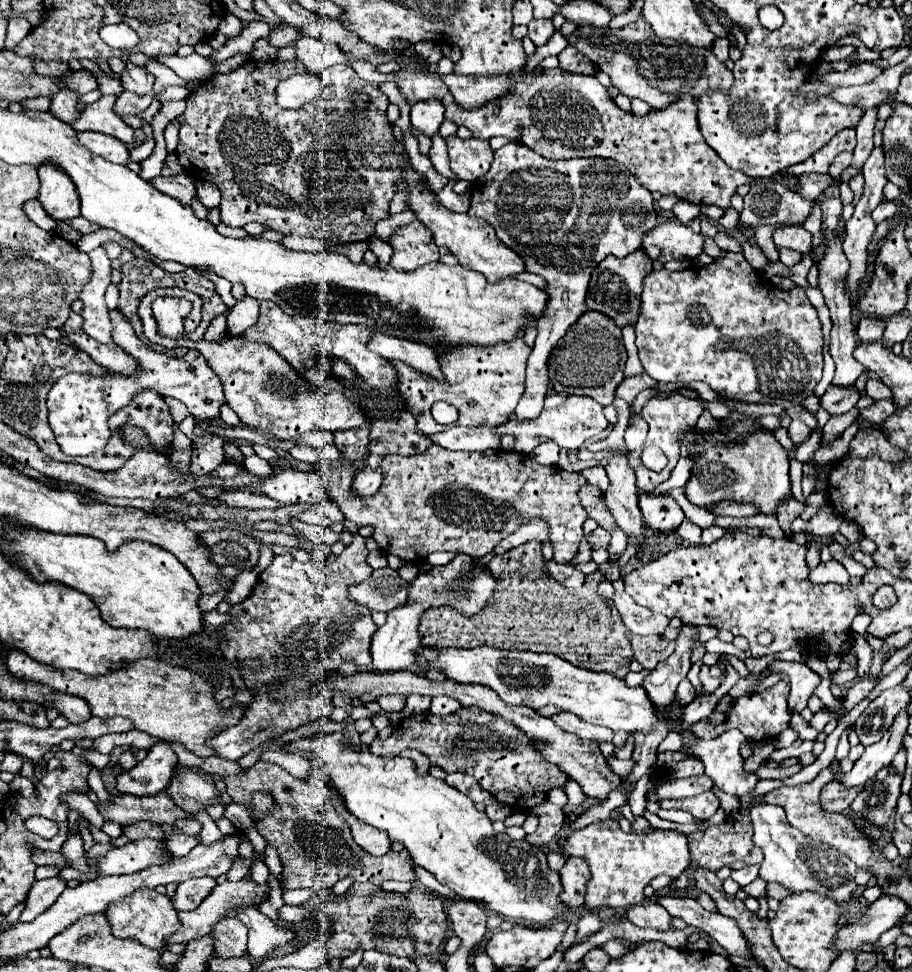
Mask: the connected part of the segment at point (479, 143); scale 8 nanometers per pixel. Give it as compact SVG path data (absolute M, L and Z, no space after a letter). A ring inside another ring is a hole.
M450 136L446 144L448 144L450 168L460 180L474 182L488 172L494 154L488 140L478 138L460 140L458 136Z

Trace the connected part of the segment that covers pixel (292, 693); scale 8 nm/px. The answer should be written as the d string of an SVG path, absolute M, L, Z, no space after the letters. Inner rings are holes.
M352 540L342 554L330 554L324 562L300 562L292 554L276 554L270 566L258 576L258 584L248 600L234 604L230 614L236 620L224 626L226 642L222 654L232 660L260 658L264 664L260 672L244 670L246 684L258 688L250 710L236 726L206 742L216 756L238 760L266 740L282 736L286 730L328 718L334 704L312 696L310 686L318 684L326 672L338 670L344 660L354 660L358 666L372 662L370 642L378 626L372 622L366 606L348 598L348 588L372 574L366 558L368 548L364 540L362 544Z

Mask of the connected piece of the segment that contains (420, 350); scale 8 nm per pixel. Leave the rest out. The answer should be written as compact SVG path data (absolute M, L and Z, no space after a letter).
M378 332L370 338L370 350L380 354L382 358L404 362L404 364L412 366L414 370L418 370L426 376L432 376L438 382L444 382L444 376L442 376L442 370L440 370L440 364L436 360L434 352L430 352L430 348L426 348L424 344L400 340L400 338Z

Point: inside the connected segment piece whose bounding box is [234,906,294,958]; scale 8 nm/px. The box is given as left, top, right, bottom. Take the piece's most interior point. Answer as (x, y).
(264, 935)

